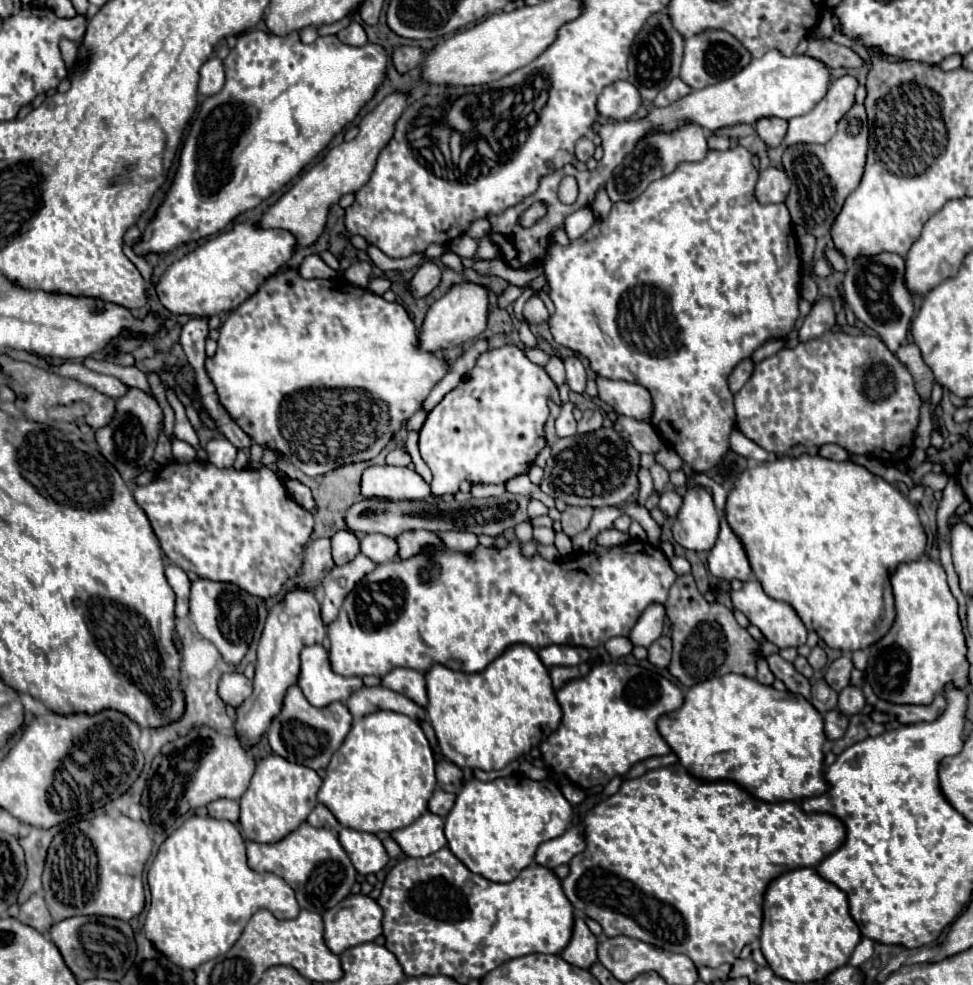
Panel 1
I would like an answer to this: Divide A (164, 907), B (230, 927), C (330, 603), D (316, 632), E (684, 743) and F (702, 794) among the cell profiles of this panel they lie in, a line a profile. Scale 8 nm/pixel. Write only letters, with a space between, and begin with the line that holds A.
A B
C
D
E
F

